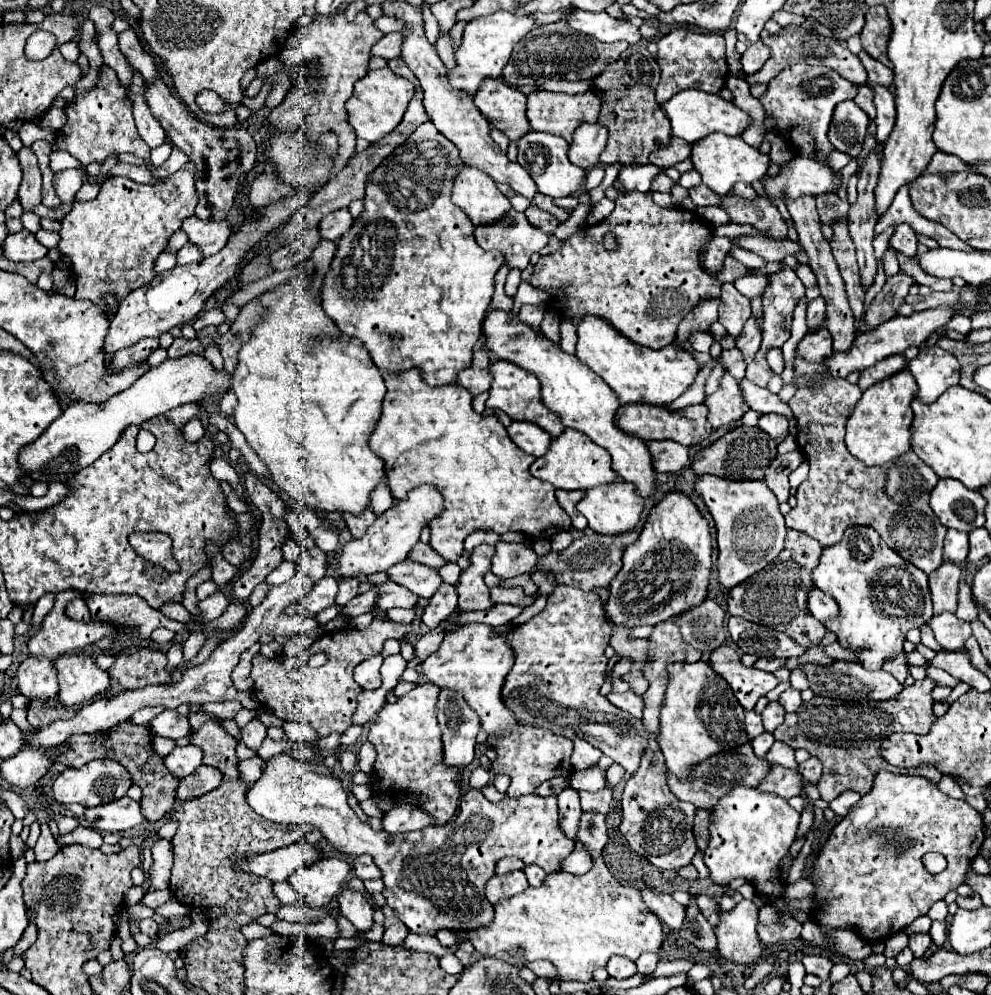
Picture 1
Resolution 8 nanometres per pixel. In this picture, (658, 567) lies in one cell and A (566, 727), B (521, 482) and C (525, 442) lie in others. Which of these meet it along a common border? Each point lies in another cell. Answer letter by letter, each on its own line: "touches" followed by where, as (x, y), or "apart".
A: touches (606, 614)
B: apart
C: apart

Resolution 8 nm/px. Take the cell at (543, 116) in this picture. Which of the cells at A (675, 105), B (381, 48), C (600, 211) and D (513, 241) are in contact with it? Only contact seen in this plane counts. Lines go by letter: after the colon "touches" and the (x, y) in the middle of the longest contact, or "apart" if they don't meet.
A: apart
B: apart
C: apart
D: apart

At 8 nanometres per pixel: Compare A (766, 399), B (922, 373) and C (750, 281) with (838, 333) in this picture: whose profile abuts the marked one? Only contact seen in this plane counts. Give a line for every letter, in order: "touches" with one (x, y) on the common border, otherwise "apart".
A: apart
B: apart
C: apart

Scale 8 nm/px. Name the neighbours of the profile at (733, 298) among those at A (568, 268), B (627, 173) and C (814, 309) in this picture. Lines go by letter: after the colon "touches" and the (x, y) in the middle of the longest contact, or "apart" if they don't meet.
A: touches (722, 287)
B: apart
C: apart

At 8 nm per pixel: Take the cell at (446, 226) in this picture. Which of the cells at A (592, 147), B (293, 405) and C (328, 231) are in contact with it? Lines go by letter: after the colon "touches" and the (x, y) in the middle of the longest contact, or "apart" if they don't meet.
A: apart
B: touches (346, 336)
C: touches (347, 230)

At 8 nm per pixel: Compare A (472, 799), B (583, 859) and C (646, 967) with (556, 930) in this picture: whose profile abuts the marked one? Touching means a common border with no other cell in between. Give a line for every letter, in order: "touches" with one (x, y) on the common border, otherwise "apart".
A: touches (484, 925)
B: touches (582, 873)
C: touches (652, 952)

